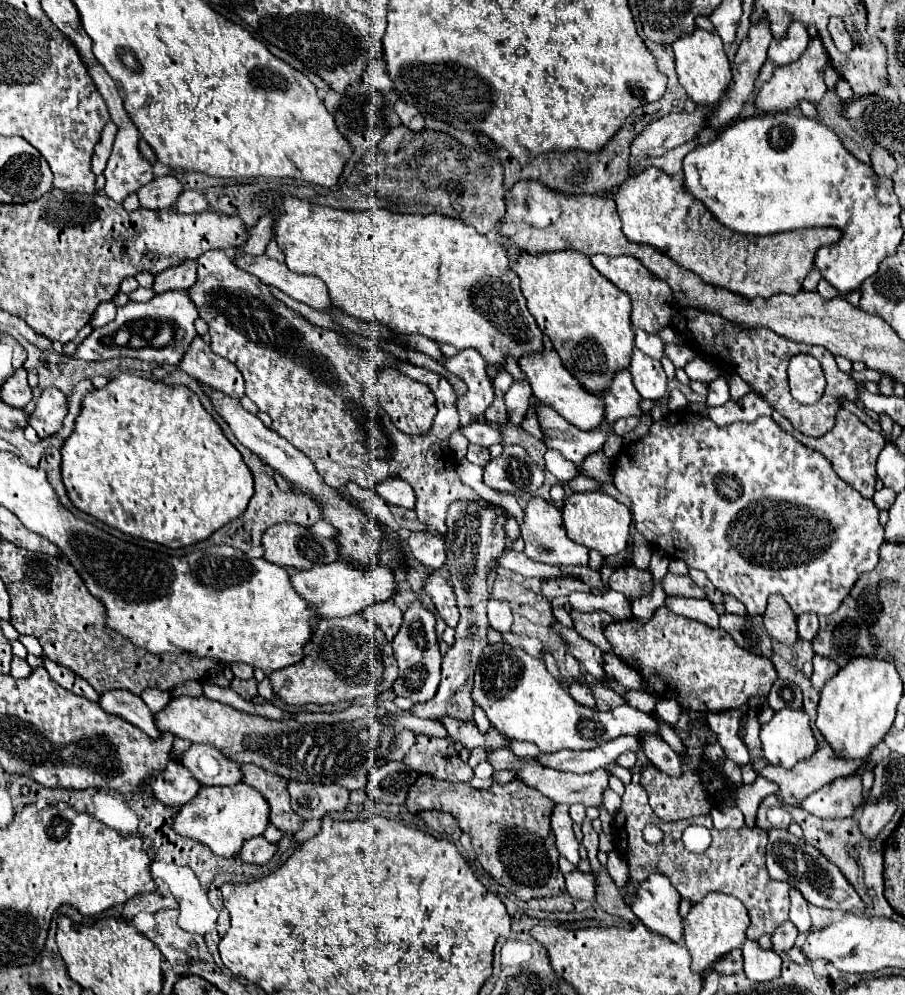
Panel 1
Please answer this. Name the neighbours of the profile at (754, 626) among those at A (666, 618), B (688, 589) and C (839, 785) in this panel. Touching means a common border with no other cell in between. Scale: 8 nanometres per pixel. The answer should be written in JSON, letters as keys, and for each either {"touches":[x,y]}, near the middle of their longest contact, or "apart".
{"A":{"touches":[741,645]},"B":"apart","C":"apart"}

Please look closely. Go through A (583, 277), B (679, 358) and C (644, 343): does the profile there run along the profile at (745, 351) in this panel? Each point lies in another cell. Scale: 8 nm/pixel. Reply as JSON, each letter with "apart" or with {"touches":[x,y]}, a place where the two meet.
{"A":{"touches":[616,287]},"B":{"touches":[692,349]},"C":{"touches":[645,331]}}

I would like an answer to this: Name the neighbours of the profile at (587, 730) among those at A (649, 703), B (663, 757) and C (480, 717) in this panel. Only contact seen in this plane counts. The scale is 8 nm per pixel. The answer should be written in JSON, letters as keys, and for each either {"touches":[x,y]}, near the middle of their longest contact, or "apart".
{"A":{"touches":[637,709]},"B":{"touches":[648,732]},"C":{"touches":[485,713]}}

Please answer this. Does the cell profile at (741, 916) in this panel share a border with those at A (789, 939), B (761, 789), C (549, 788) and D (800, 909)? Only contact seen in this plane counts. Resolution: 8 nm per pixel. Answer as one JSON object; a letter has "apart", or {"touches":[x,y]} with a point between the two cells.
{"A":"apart","B":"apart","C":"apart","D":"apart"}

